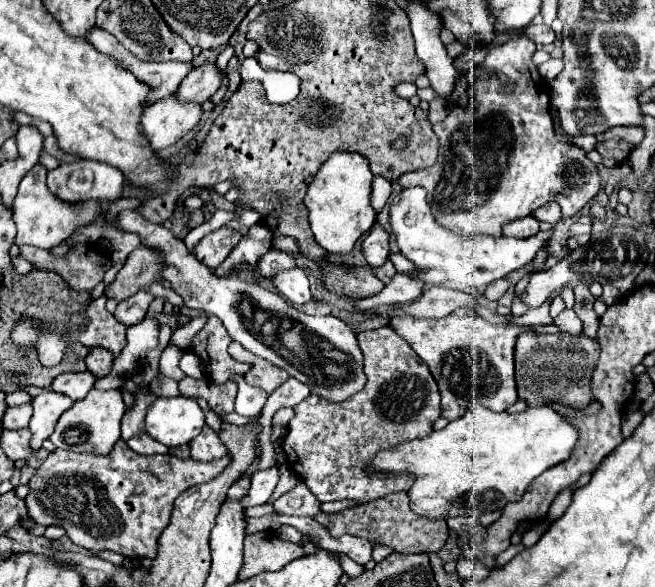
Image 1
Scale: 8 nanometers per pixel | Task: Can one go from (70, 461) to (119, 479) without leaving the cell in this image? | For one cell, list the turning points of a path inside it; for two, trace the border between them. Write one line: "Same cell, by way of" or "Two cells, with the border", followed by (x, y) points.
Same cell, by way of (95, 463)

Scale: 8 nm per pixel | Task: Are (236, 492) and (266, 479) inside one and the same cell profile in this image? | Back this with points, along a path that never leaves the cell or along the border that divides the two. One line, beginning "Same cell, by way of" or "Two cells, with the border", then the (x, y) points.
Two cells, with the border (241, 501), (245, 496), (247, 496), (248, 489), (250, 488), (249, 474)

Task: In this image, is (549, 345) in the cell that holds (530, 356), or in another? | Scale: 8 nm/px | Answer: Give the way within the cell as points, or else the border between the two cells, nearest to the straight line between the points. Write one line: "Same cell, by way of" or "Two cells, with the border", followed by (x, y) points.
Same cell, by way of (543, 356)

